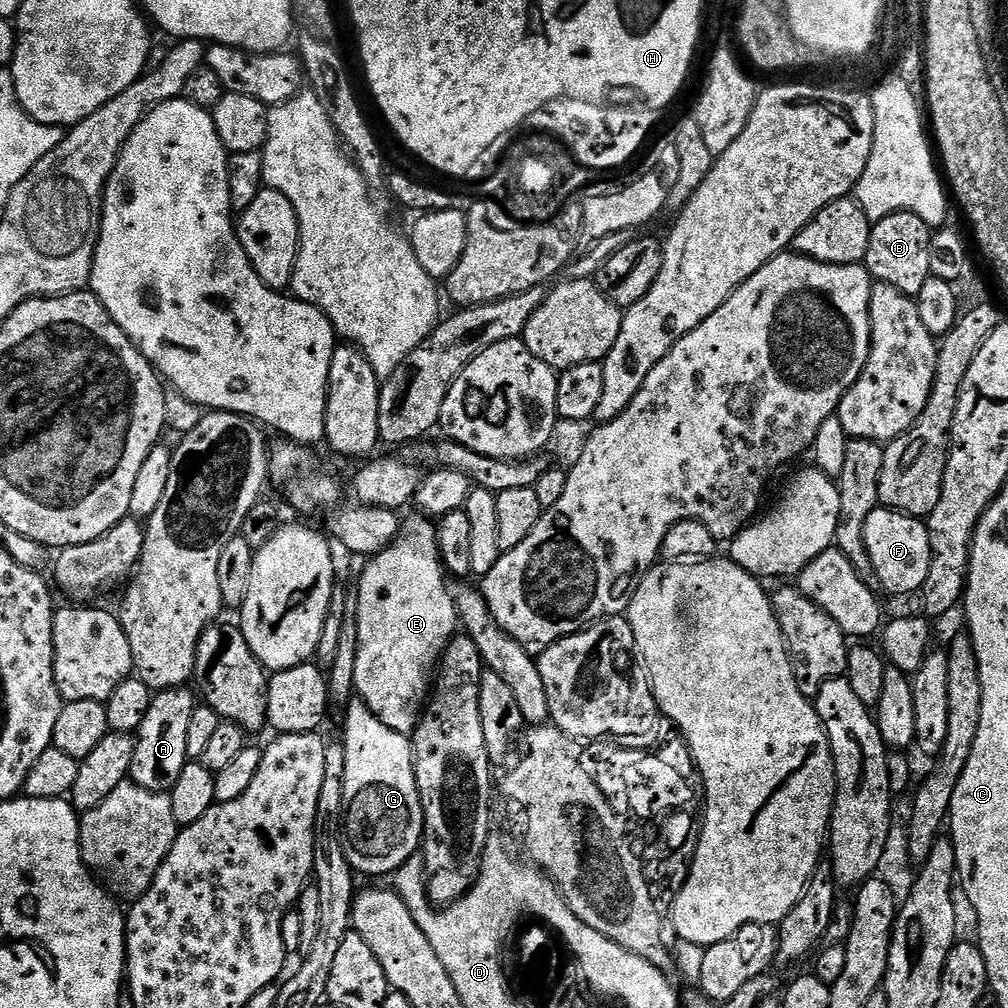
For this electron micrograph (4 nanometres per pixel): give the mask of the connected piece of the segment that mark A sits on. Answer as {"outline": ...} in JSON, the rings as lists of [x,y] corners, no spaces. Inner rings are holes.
{"outline":[[[188,686],[165,688],[153,695],[150,710],[146,710],[146,718],[134,736],[136,749],[130,773],[133,784],[146,790],[171,793],[174,782],[178,782],[182,770],[190,763],[186,754],[186,729],[190,727],[190,718],[198,706],[197,693],[190,689]]]}

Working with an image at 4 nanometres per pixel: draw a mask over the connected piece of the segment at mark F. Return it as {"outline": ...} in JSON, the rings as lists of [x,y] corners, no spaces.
{"outline":[[[877,506],[870,518],[866,518],[864,537],[870,562],[874,562],[874,574],[883,591],[888,591],[892,596],[908,596],[923,589],[926,574],[930,574],[932,557],[928,525],[923,519],[896,512],[893,508]]]}

